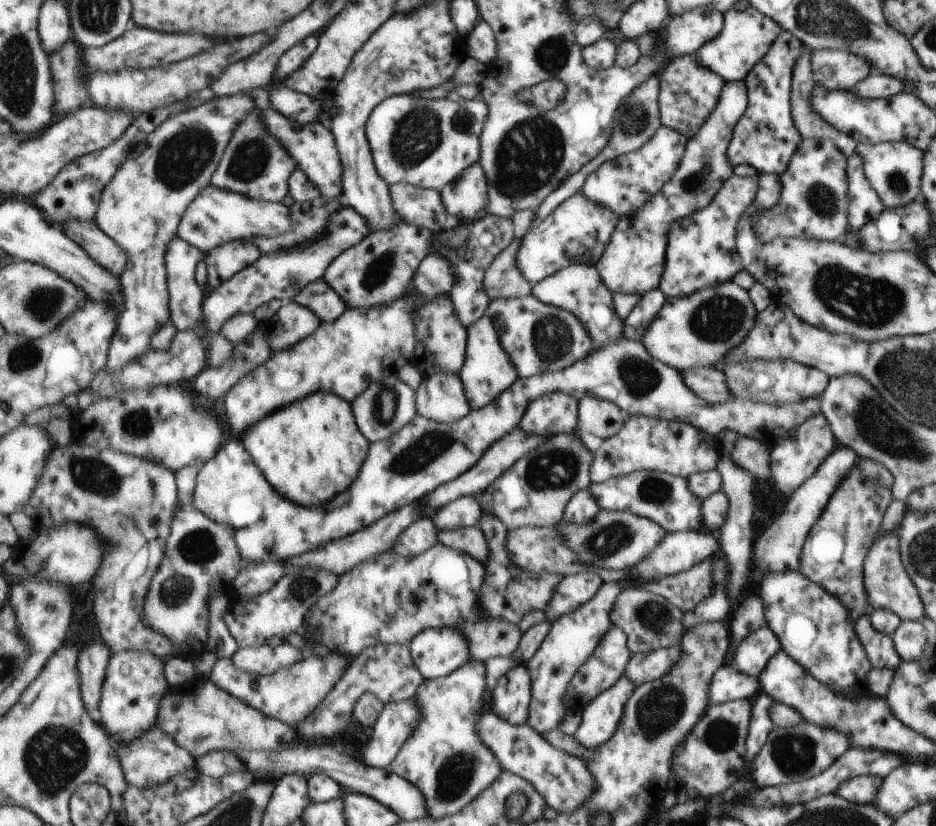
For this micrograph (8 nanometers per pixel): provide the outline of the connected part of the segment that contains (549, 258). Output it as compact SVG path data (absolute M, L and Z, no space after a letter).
M575 193L556 207L555 212L539 224L533 224L523 236L518 265L525 278L537 284L558 270L575 263L595 264L602 256L621 216L598 205L584 194Z

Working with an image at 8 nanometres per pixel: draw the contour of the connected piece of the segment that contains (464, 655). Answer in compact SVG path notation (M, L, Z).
M455 627L427 629L409 647L415 666L426 679L449 676L472 660L468 638Z

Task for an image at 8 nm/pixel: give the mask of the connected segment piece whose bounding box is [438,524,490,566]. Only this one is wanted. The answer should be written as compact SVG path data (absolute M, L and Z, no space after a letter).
M479 524L472 527L442 530L438 533L439 542L455 550L465 551L479 559L484 566L490 557L490 543Z

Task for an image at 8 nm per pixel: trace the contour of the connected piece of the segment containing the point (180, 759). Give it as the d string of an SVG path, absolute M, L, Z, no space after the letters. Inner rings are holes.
M159 725L146 732L137 741L116 746L129 784L140 789L155 789L165 785L166 782L171 782L175 777L187 773L197 766L196 758L190 751L179 746L178 742L163 732Z

